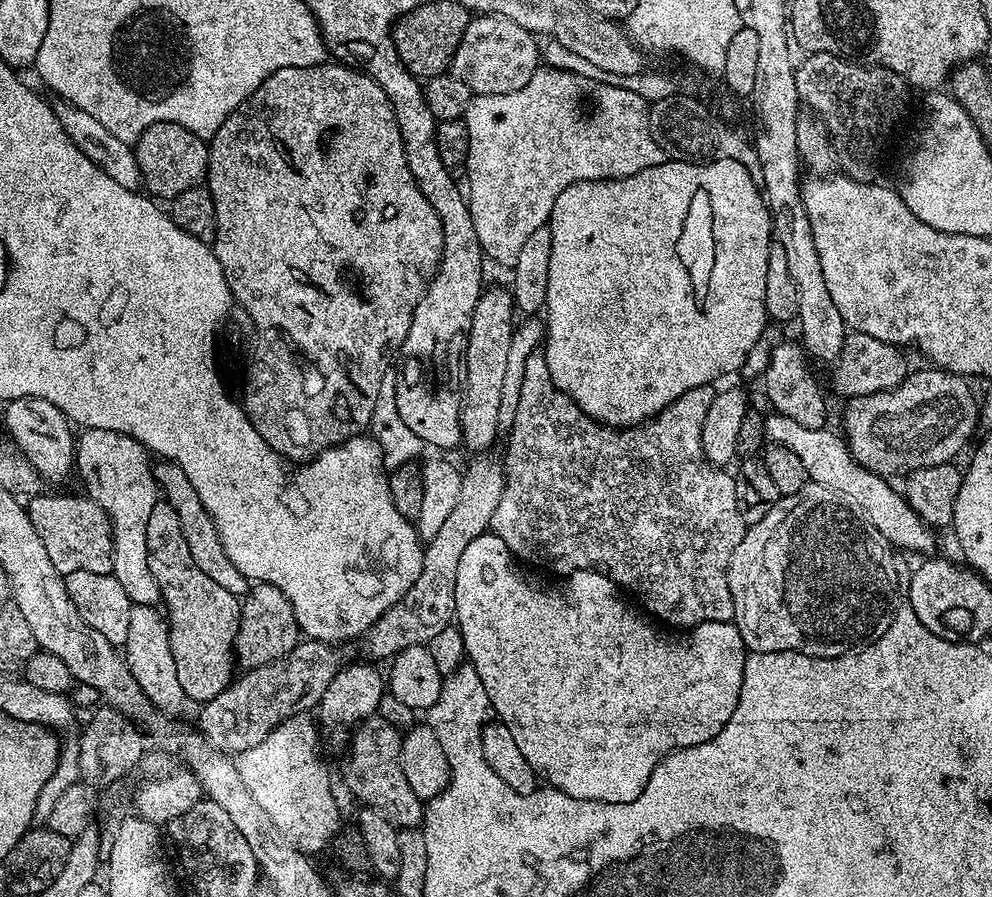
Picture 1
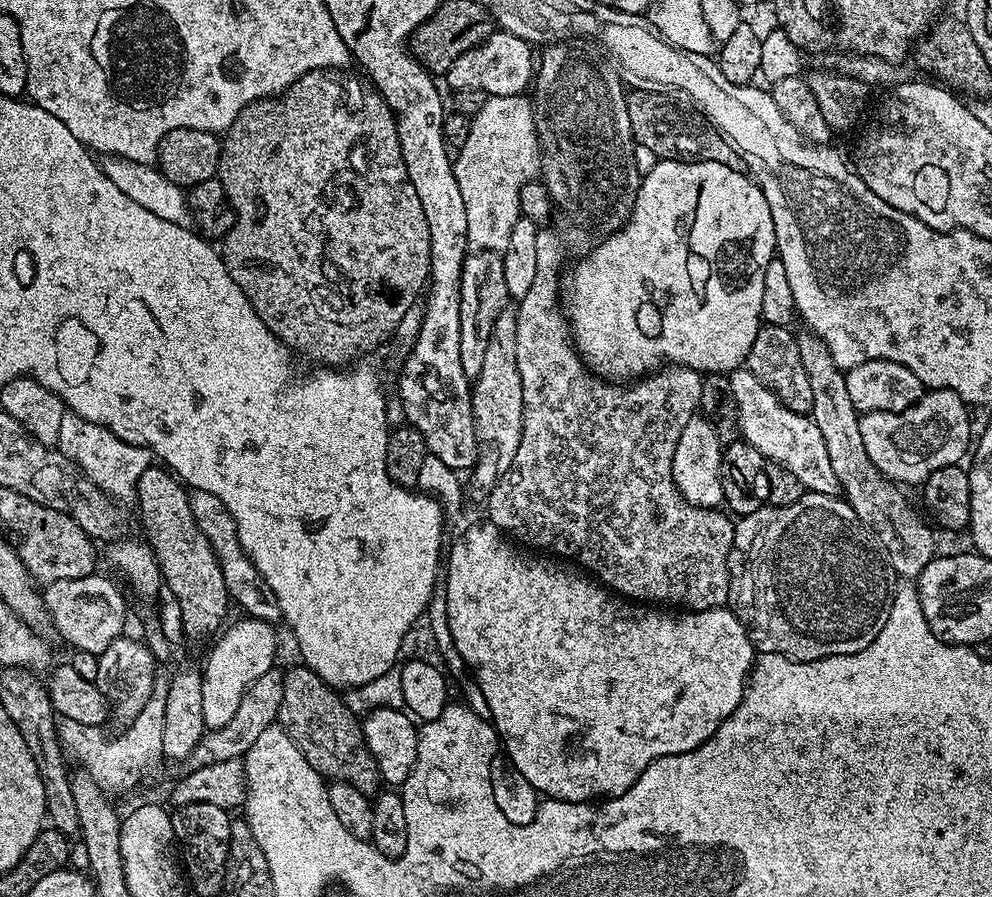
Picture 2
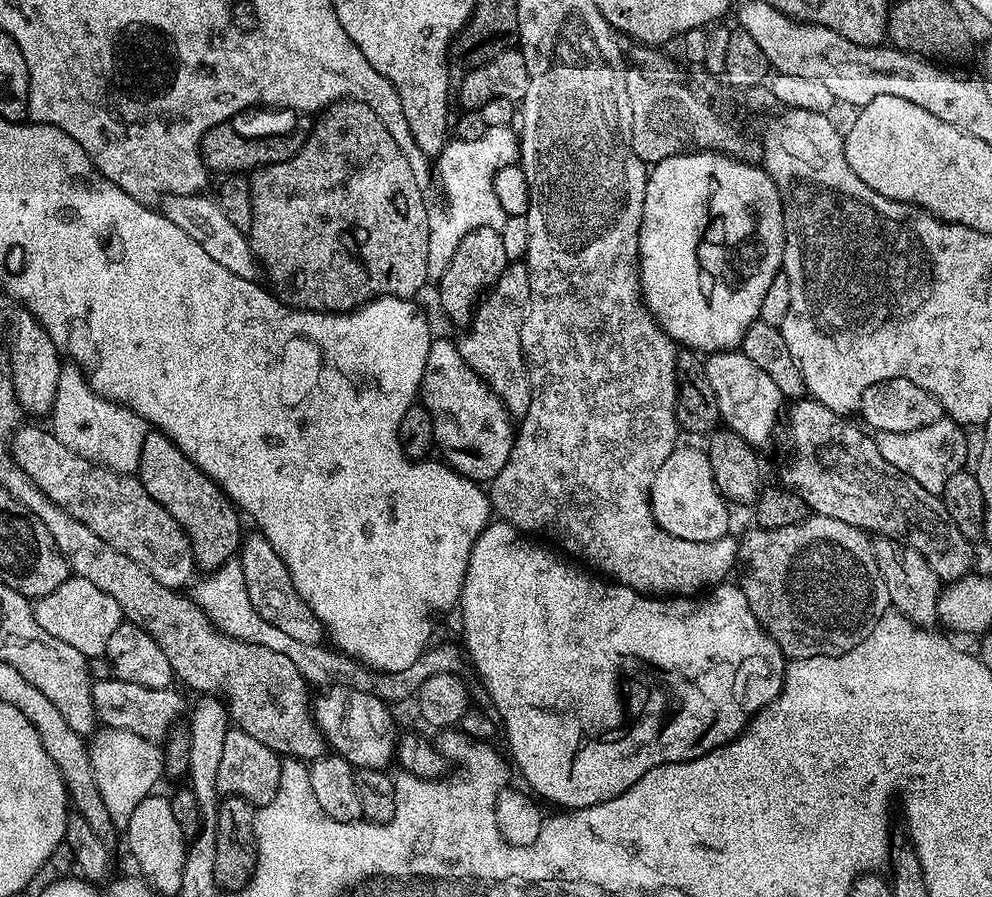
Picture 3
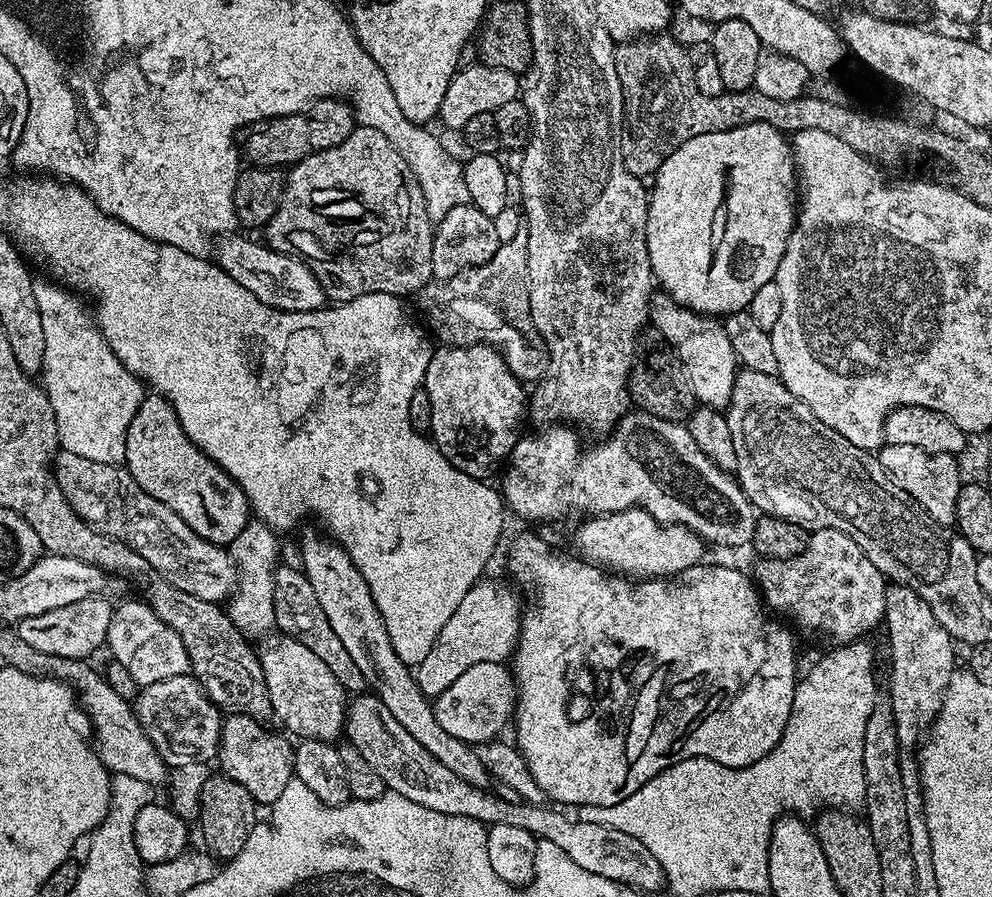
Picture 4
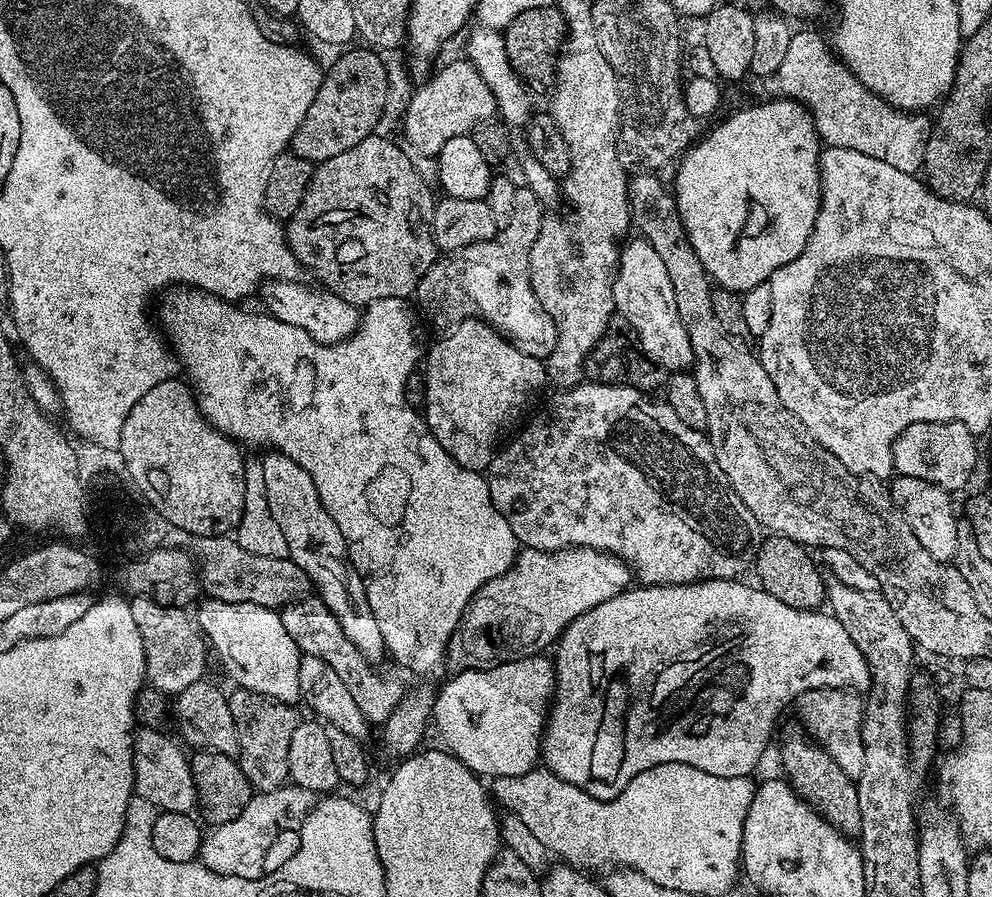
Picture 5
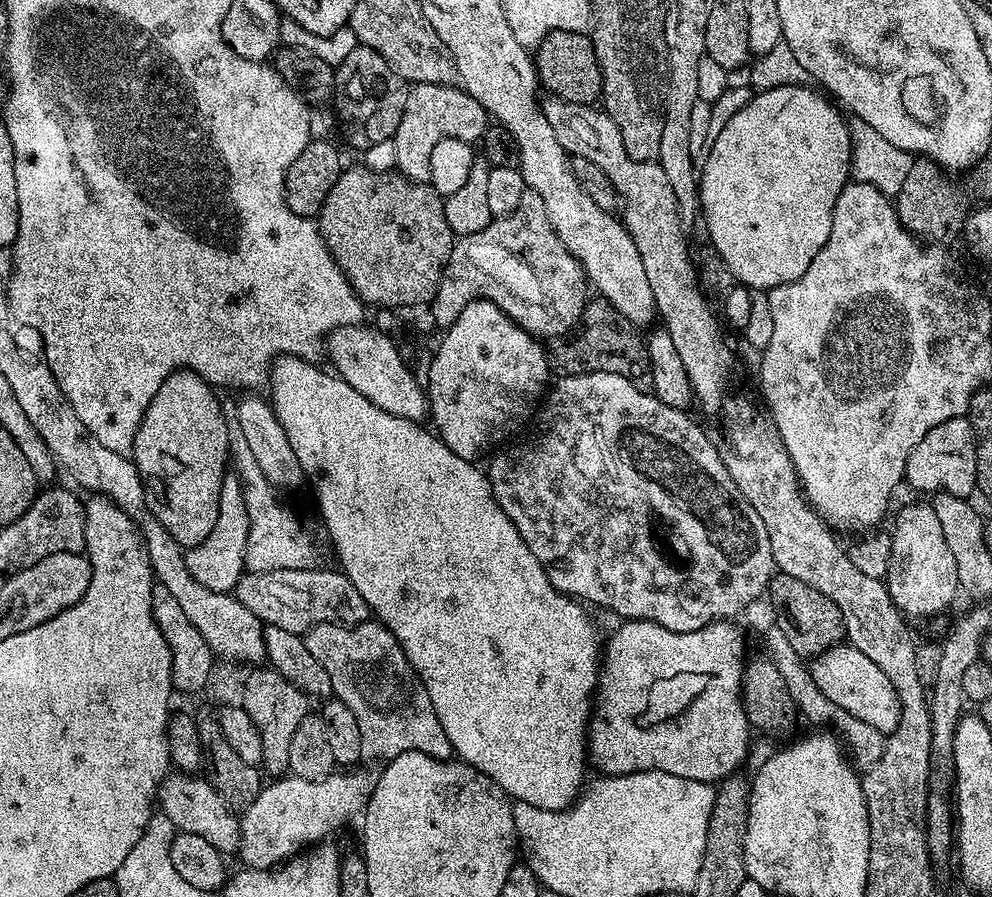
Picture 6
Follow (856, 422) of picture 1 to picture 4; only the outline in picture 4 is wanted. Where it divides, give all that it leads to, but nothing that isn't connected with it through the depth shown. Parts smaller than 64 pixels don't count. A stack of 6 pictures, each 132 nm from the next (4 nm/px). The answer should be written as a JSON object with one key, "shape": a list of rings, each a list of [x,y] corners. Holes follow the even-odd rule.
{"shape":[[[884,444],[878,459],[885,474],[905,497],[911,498],[929,520],[945,526],[955,525],[958,490],[962,483],[957,457],[950,452],[927,452],[918,446]]]}

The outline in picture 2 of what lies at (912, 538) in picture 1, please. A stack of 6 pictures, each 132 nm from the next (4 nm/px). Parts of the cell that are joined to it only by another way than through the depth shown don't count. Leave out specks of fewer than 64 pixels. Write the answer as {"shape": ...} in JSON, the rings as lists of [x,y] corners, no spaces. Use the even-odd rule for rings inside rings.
{"shape":[[[747,366],[737,368],[728,381],[734,390],[734,402],[738,402],[740,434],[744,441],[762,453],[765,460],[785,468],[801,489],[837,495],[841,491],[840,482],[830,466],[822,430],[818,430],[811,415],[790,410]]]}

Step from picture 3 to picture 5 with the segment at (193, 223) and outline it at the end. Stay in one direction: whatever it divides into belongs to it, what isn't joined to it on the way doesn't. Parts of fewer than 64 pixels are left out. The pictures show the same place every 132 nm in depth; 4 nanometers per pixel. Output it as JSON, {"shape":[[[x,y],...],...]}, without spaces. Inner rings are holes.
{"shape":[[[296,280],[265,283],[262,297],[264,296],[263,307],[268,315],[282,322],[290,322],[290,326],[298,326],[298,330],[306,330],[310,338],[323,344],[340,344],[356,333],[362,315],[357,305],[346,302],[346,298],[338,298],[338,294],[333,292],[321,290],[319,287],[307,288],[300,283]]]}

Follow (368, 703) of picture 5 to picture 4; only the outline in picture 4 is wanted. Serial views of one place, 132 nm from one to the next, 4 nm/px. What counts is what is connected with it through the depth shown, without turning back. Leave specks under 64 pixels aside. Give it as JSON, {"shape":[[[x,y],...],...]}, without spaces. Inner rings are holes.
{"shape":[[[280,566],[272,573],[272,581],[274,582],[276,628],[283,635],[292,636],[298,642],[302,642],[302,646],[306,646],[306,650],[310,650],[316,657],[322,658],[322,662],[326,662],[326,666],[330,666],[334,678],[338,678],[338,682],[344,687],[345,693],[363,693],[366,685],[362,670],[358,670],[354,658],[350,658],[346,646],[342,646],[338,634],[334,634],[334,630],[330,627],[330,618],[326,618],[326,614],[322,614],[322,606],[318,602],[318,597],[314,595],[314,586],[310,586],[303,571],[299,567],[284,568],[284,566]]]}

